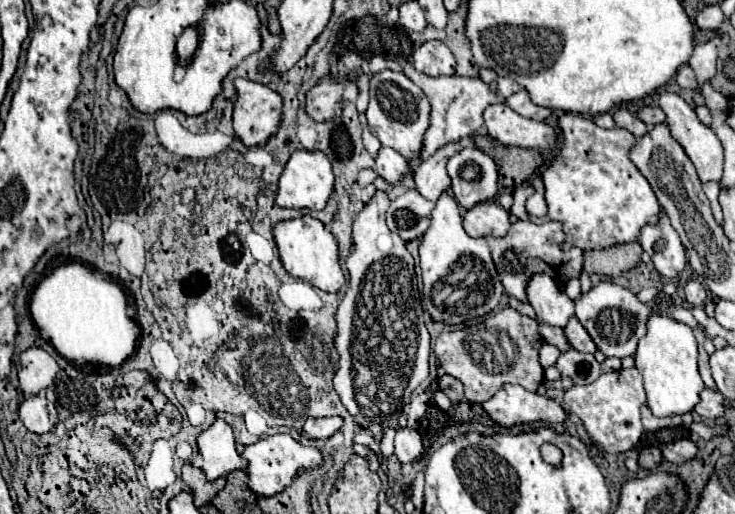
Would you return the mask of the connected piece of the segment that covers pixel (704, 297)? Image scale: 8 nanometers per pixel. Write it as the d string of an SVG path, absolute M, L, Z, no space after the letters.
M692 279L684 287L684 299L692 307L702 307L702 305L706 305L710 301L710 293L698 279Z

